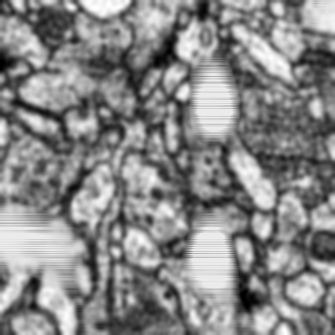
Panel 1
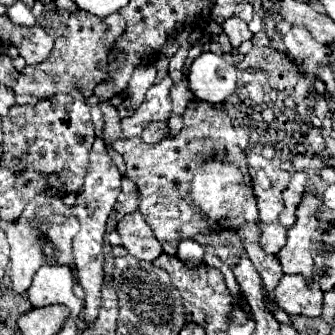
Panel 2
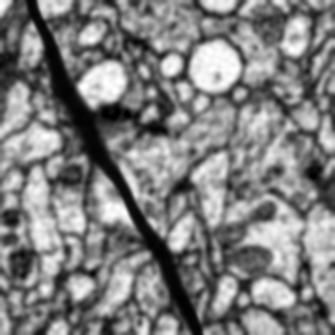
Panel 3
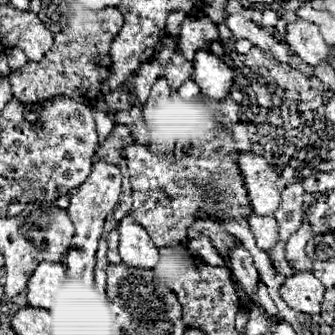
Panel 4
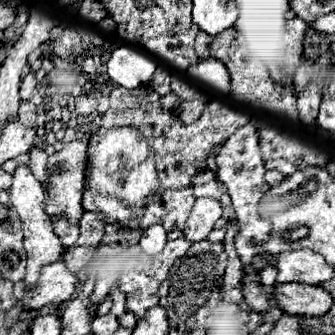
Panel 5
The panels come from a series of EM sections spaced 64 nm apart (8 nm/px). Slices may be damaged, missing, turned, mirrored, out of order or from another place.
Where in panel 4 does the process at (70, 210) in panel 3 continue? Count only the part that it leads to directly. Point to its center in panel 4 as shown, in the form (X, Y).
(265, 186)

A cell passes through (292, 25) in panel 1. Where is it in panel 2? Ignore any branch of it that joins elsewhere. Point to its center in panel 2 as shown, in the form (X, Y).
(300, 45)

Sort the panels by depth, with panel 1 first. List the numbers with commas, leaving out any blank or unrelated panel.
1, 4, 2, 5, 3

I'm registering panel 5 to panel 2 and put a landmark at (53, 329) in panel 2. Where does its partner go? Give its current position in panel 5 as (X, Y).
(301, 307)

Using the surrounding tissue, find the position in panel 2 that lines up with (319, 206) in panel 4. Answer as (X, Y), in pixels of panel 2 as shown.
(317, 204)

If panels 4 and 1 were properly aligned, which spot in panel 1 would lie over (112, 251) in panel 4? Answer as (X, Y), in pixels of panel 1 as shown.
(114, 248)

